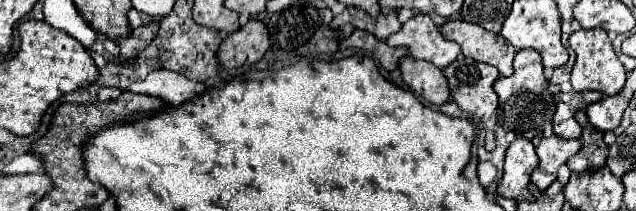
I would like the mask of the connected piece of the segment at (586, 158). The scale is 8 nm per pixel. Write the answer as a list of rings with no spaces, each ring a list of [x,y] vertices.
[[[586,111],[576,113],[576,121],[582,127],[582,149],[568,159],[568,169],[572,173],[588,173],[592,169],[602,169],[606,165],[608,157],[608,145],[604,143],[604,133],[588,123]]]

